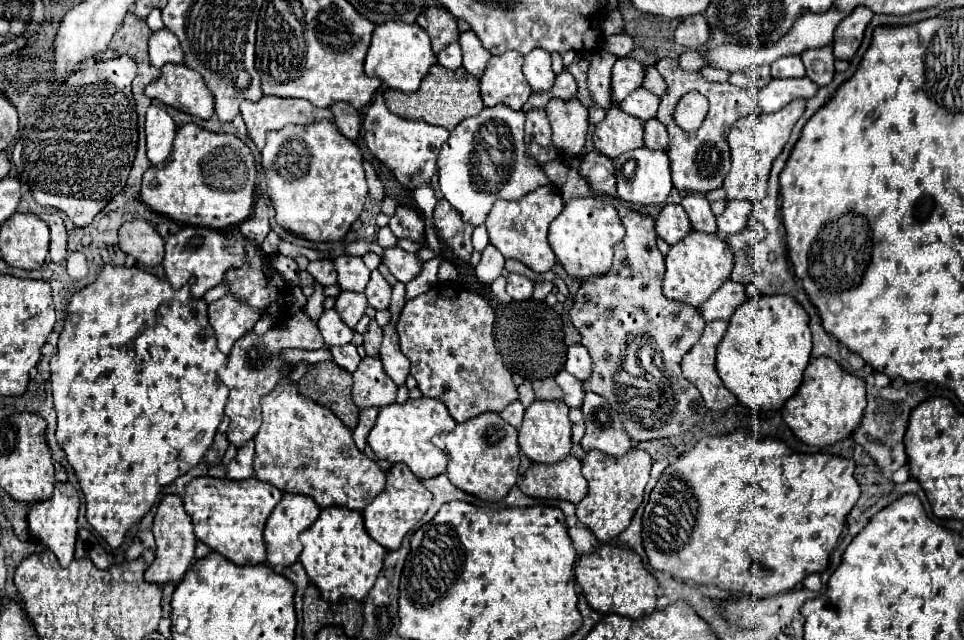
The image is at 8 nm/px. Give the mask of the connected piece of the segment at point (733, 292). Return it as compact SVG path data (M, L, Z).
M726 281L716 293L712 293L702 305L700 313L704 321L716 321L716 319L730 319L732 311L746 299L746 287L736 281Z

